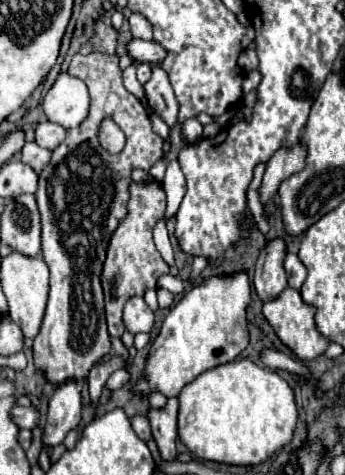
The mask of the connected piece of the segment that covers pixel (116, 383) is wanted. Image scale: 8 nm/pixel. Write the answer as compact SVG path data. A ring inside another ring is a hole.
M120 369L120 371L116 371L116 373L110 375L110 379L106 381L106 389L116 391L116 389L120 389L126 383L128 383L128 371L126 369Z

